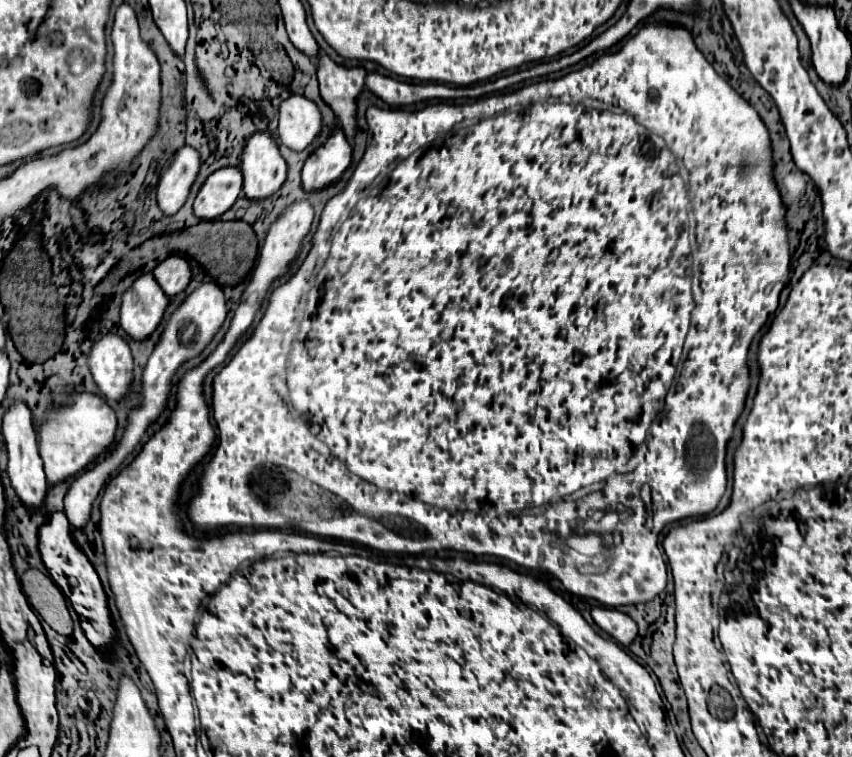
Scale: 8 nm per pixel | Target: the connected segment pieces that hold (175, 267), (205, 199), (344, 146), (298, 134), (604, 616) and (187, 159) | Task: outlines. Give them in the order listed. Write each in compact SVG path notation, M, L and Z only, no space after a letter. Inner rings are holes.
M173 253L157 263L157 267L153 269L153 277L159 281L165 295L173 297L187 287L191 279L191 269L187 259L183 259L179 253Z
M221 167L213 171L193 201L193 213L199 219L215 219L223 215L241 195L241 183L243 177L237 167Z
M333 127L331 135L319 145L303 165L303 189L317 191L335 183L351 163L351 145L343 129Z
M291 93L279 105L279 139L289 149L305 149L321 129L321 115L313 101L303 95Z
M593 607L591 617L597 623L597 627L601 627L613 641L617 641L621 645L629 645L637 637L635 621L617 609Z
M183 145L175 151L169 167L157 183L157 203L165 215L175 215L183 205L199 171L199 163L199 153L193 147Z

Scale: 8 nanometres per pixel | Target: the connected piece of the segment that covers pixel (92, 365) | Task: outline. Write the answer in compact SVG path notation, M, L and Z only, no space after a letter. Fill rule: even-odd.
M107 333L95 339L87 351L87 365L107 399L119 401L129 391L133 379L133 357L129 343L121 335Z

